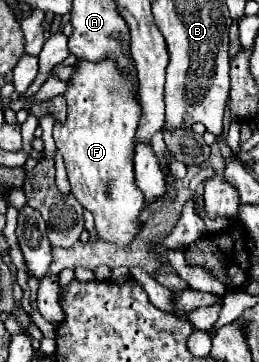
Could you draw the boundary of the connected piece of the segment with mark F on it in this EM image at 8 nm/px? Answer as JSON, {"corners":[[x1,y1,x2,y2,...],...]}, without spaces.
{"corners":[[112,58,102,62,80,62,80,68,72,76,70,88,64,96,68,102,68,120,64,124,54,126,54,142,64,158,74,198,94,214,98,238,122,250,130,248,136,234,144,226,138,220,140,210,144,208,144,194,134,180,134,138,142,110,134,96,136,96,134,82,130,82,130,78,122,76,116,70]]}

